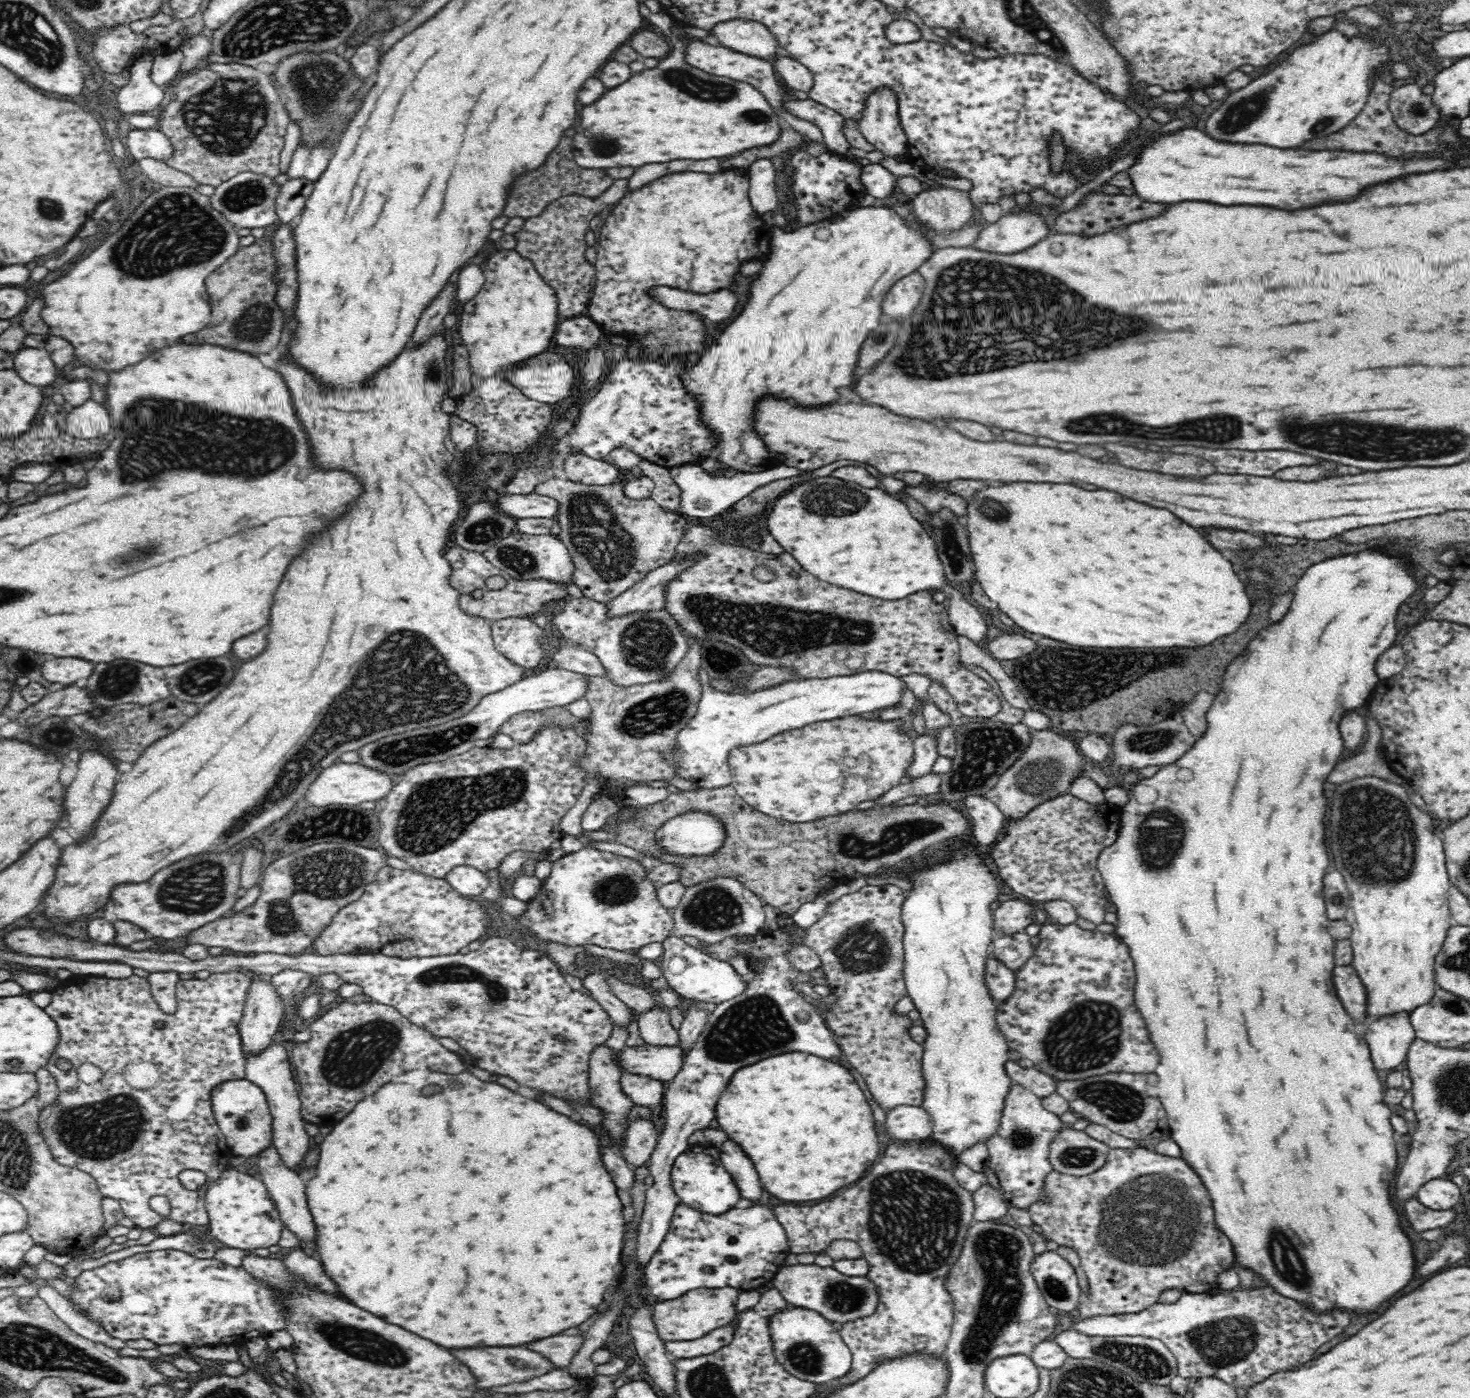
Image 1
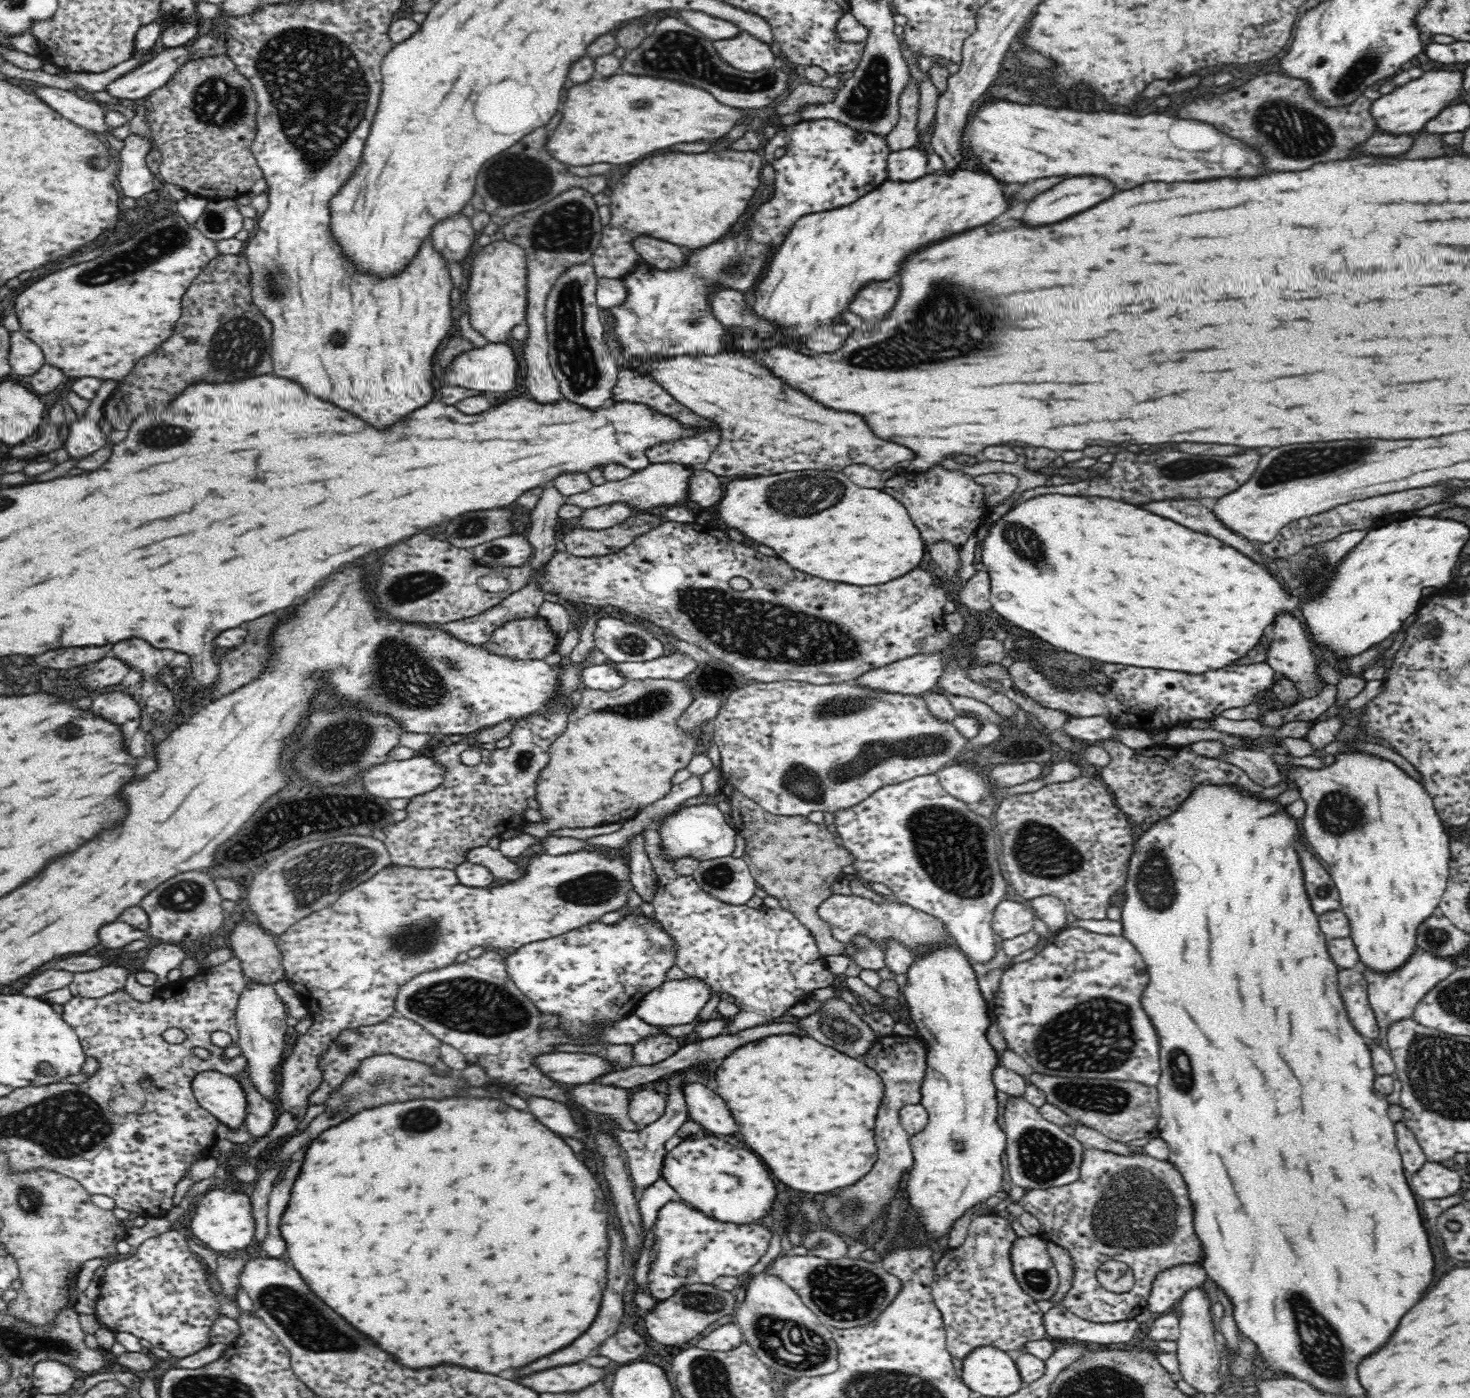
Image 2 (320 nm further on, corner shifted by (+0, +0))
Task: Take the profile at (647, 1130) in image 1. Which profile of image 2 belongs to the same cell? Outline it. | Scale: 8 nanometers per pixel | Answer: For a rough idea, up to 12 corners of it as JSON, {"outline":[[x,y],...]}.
{"outline":[[652,1088],[634,1090],[630,1118],[646,1126],[664,1114],[665,1095]]}

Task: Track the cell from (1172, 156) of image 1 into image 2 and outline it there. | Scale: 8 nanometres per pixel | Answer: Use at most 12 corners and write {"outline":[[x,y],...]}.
{"outline":[[978,106],[960,155],[1000,182],[1258,176],[1262,158],[1164,114]]}

